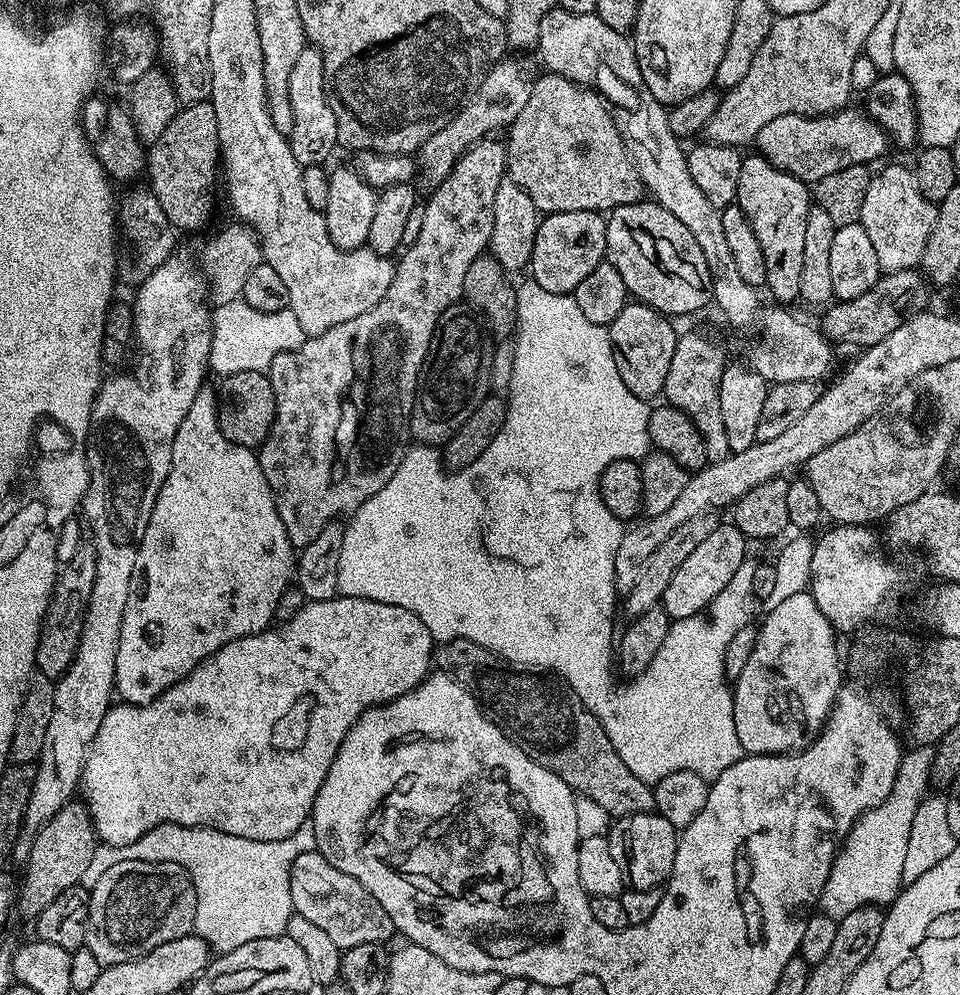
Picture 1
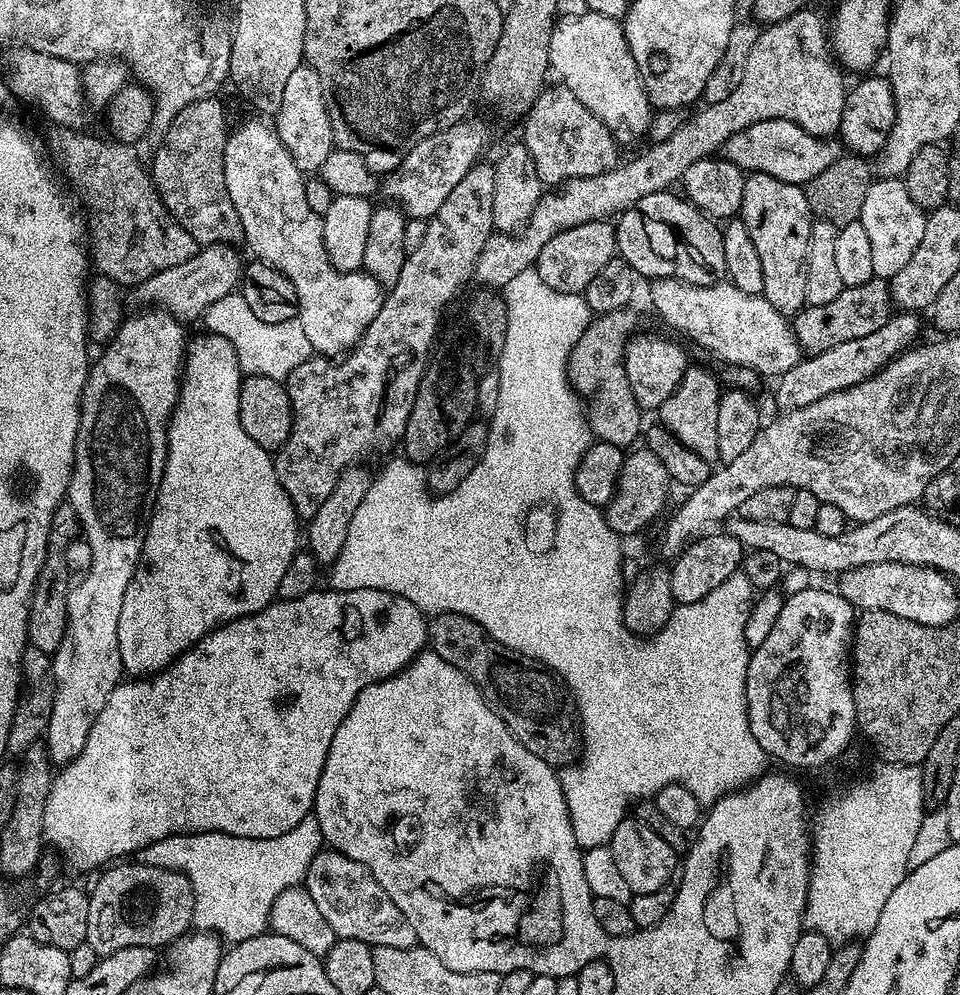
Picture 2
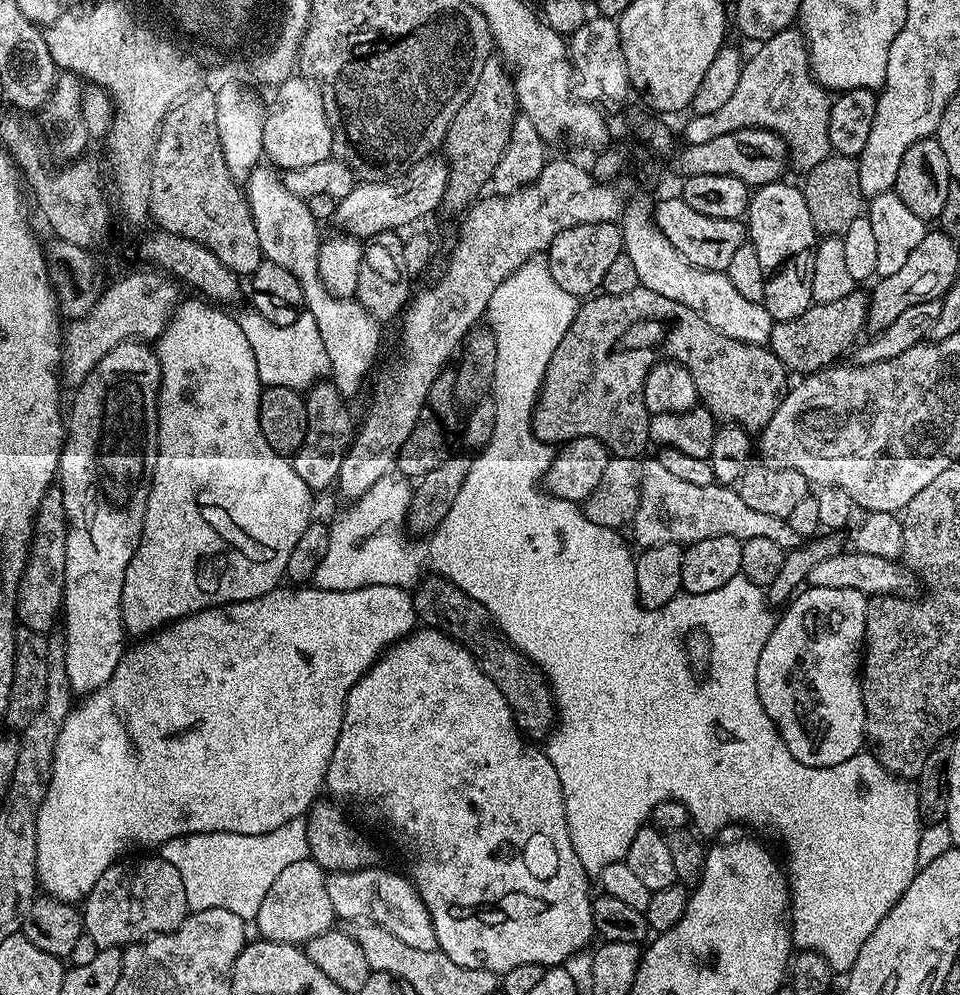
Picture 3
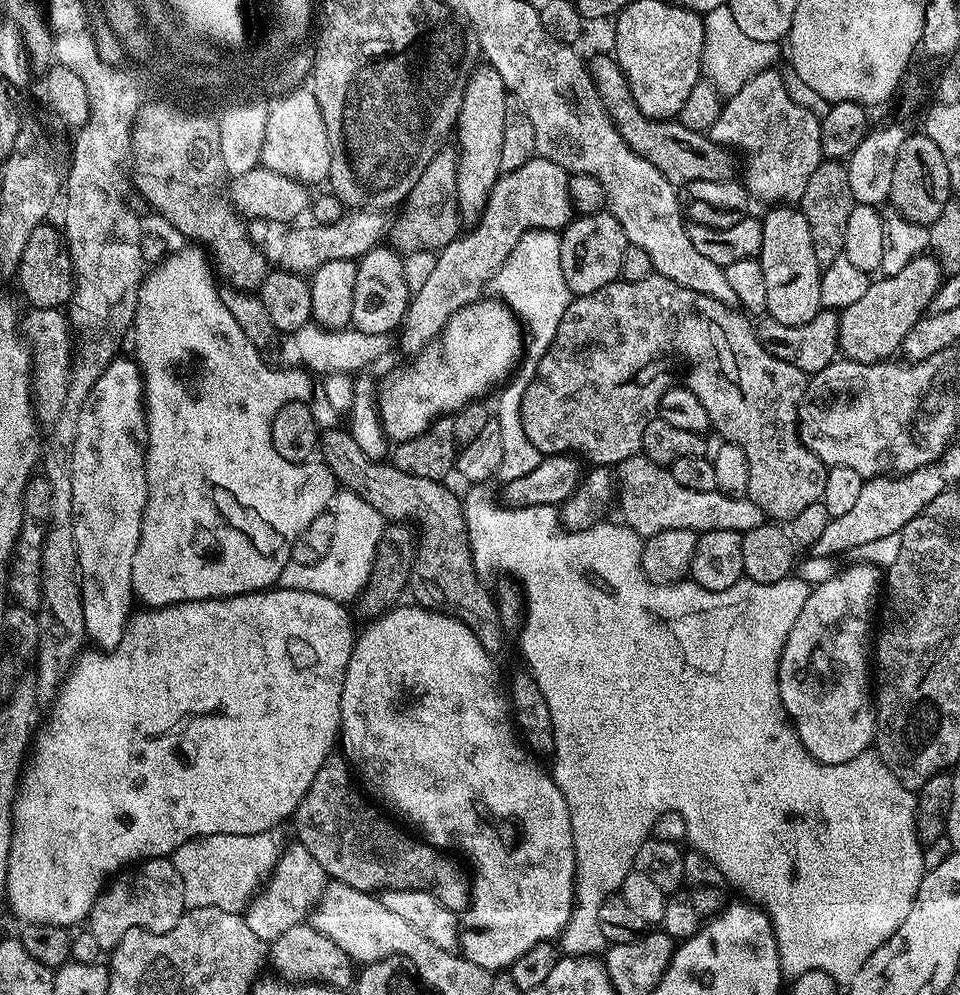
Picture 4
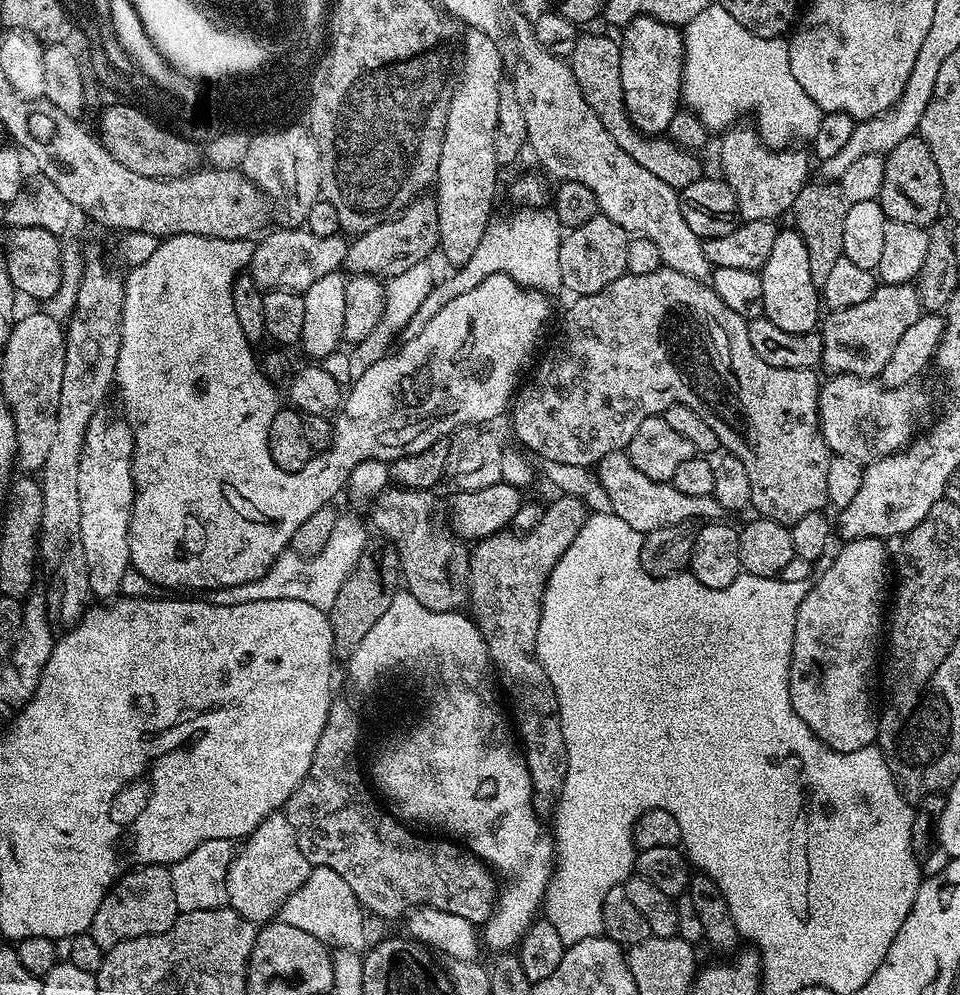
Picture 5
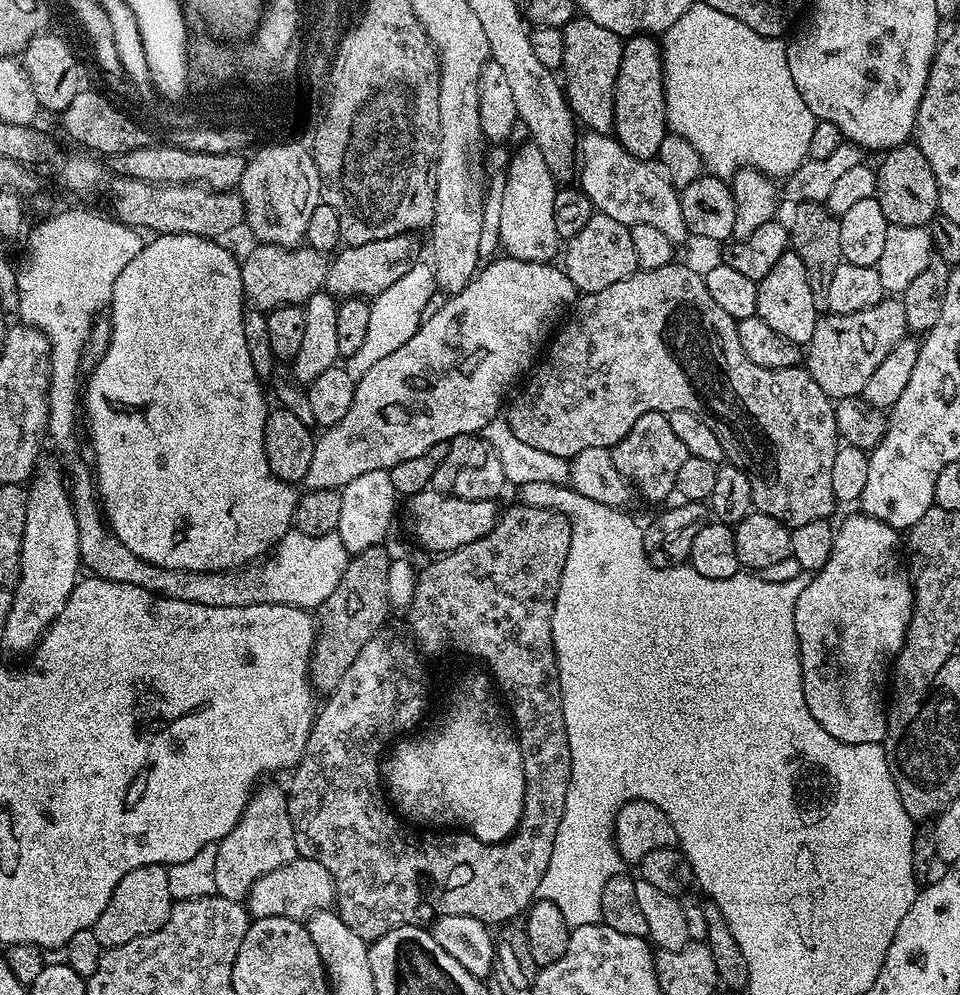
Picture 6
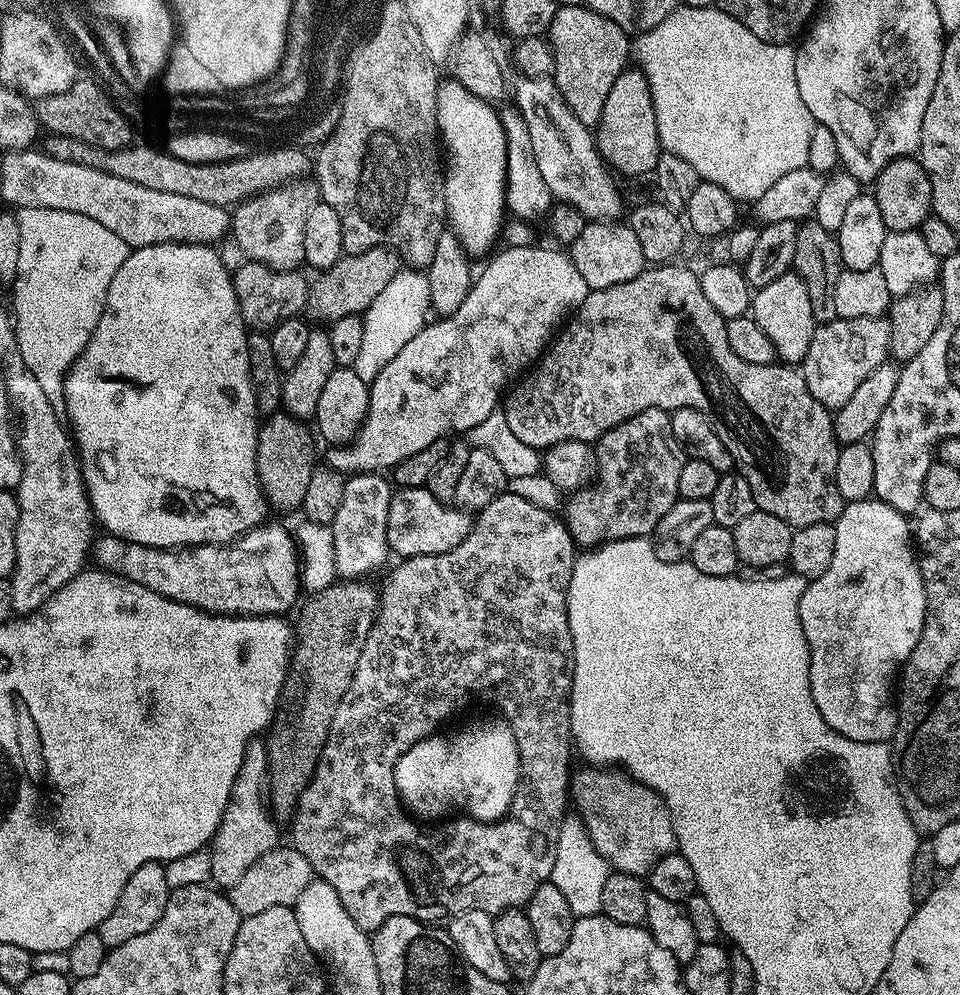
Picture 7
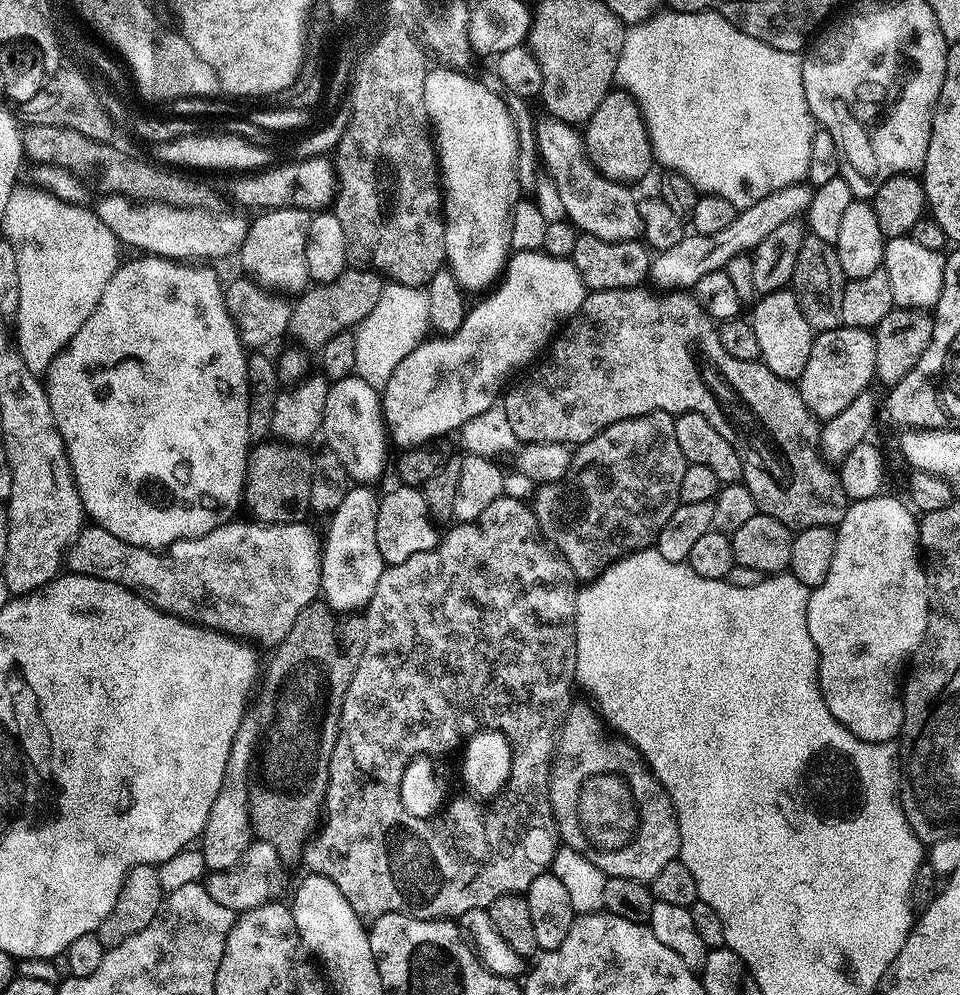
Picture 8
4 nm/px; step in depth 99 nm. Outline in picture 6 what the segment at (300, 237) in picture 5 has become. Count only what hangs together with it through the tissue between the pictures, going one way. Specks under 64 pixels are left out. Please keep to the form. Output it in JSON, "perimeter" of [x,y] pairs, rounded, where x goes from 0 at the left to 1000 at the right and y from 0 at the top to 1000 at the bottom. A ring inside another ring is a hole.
{"perimeter":[[[268,244],[266,248],[258,258],[250,261],[254,299],[264,311],[282,312],[295,306],[316,308],[338,289],[344,264],[339,254],[320,247],[295,249],[289,245]]]}

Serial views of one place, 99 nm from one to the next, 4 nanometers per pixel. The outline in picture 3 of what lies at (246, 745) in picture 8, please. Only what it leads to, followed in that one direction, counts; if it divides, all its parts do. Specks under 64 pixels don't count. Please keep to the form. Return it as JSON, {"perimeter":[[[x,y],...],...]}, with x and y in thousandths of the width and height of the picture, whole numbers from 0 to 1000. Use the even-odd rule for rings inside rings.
{"perimeter":[[[322,862],[298,870],[298,874],[290,878],[285,890],[281,890],[277,903],[273,903],[273,911],[269,911],[265,932],[276,945],[317,951],[322,945],[331,943],[331,939],[347,936],[346,925],[350,924],[351,919],[341,897],[339,873]]]}

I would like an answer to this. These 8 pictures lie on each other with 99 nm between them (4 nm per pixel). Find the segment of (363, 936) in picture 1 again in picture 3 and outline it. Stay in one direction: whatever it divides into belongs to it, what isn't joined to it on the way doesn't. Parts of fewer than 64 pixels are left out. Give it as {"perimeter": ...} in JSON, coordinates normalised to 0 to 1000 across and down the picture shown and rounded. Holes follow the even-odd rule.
{"perimeter":[[[397,870],[375,872],[372,875],[344,876],[341,897],[353,924],[392,929],[405,935],[413,943],[433,955],[455,956],[455,939],[448,926],[447,916],[428,885]]]}

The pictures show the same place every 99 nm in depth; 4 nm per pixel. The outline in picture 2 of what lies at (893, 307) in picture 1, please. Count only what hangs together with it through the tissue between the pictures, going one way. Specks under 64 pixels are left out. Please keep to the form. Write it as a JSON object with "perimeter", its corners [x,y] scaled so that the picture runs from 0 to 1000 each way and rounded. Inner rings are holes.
{"perimeter":[[[909,279],[898,287],[879,288],[877,295],[873,295],[869,304],[860,304],[860,308],[842,306],[824,319],[823,325],[834,351],[839,355],[847,356],[909,335],[923,325],[930,315],[931,303],[926,282]]]}

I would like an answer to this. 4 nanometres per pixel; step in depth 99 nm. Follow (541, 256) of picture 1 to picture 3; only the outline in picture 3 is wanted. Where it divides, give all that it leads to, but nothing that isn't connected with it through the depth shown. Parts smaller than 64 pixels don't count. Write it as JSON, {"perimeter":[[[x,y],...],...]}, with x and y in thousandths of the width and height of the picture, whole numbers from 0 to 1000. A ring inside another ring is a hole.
{"perimeter":[[[645,224],[607,225],[585,231],[585,235],[581,235],[571,249],[569,260],[577,283],[581,283],[585,291],[601,299],[613,299],[625,289],[627,279],[631,279],[631,271],[640,264],[640,259],[649,253],[650,234]]]}

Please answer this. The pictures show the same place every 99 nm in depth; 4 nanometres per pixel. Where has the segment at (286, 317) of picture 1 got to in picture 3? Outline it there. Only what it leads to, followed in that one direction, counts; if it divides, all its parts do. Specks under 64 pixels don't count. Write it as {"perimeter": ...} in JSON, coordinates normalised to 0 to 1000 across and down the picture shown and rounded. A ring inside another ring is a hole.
{"perimeter":[[[321,311],[313,314],[310,320],[300,328],[286,329],[265,312],[258,312],[253,319],[249,319],[248,325],[265,353],[268,381],[274,387],[317,392],[344,376],[339,345]]]}

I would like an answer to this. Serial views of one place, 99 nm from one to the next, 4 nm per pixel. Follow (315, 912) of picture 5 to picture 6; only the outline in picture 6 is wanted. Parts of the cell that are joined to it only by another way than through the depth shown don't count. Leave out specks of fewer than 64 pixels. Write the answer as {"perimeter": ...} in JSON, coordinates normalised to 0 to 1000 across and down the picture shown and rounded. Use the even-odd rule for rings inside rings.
{"perimeter":[[[309,862],[298,870],[269,882],[256,902],[258,920],[263,923],[281,923],[293,921],[303,925],[316,926],[330,915],[338,915],[350,904],[350,887],[330,864],[318,864]]]}

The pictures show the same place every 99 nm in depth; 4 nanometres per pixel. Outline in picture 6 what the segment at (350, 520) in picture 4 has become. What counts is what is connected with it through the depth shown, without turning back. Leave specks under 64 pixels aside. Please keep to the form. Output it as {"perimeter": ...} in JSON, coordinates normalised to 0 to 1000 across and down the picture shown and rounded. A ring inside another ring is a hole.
{"perimeter":[[[76,485],[73,490],[73,497],[75,510],[79,512],[79,524],[81,525],[83,565],[95,578],[104,579],[107,583],[127,585],[135,589],[148,589],[163,599],[181,601],[190,605],[206,605],[215,609],[240,609],[251,606],[250,587],[242,580],[242,577],[195,575],[184,571],[170,571],[164,567],[152,565],[141,559],[135,553],[131,553],[129,546],[122,539],[117,538],[114,528],[106,522],[106,515],[99,501],[100,494],[95,485]],[[301,533],[279,561],[271,580],[259,589],[257,602],[269,607],[301,607],[329,613],[344,597],[348,597],[348,589],[352,589],[360,573],[365,556],[356,549],[356,541],[349,534],[338,539],[319,539],[311,533]]]}

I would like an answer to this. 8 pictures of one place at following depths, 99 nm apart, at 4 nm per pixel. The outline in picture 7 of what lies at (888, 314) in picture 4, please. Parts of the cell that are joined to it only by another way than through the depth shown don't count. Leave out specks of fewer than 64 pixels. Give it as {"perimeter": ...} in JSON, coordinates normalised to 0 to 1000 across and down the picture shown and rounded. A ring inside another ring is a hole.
{"perimeter":[[[921,318],[910,320],[874,320],[860,324],[851,325],[848,332],[848,340],[844,340],[844,352],[840,352],[840,360],[835,367],[838,383],[842,389],[842,394],[856,404],[865,412],[870,412],[881,408],[882,402],[890,397],[890,392],[905,376],[910,376],[915,368],[919,368],[927,358],[925,348],[927,346],[927,328]]]}

